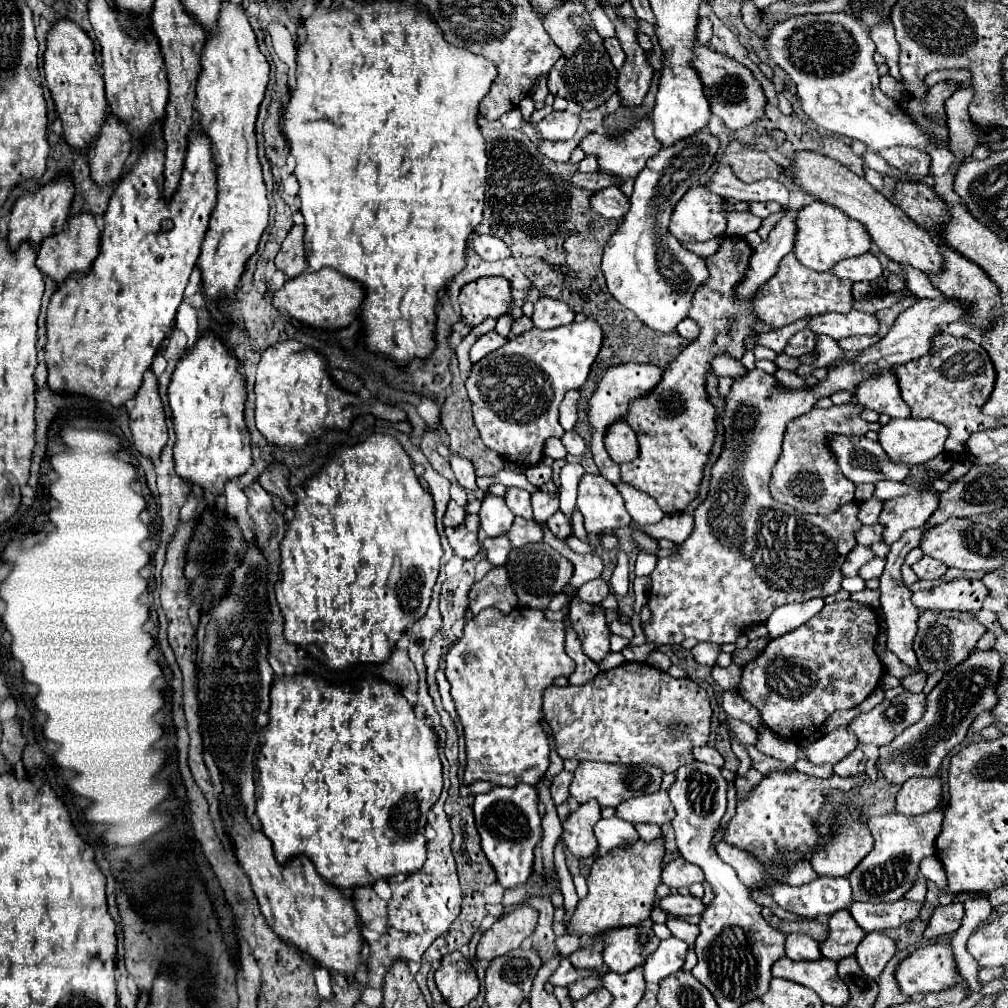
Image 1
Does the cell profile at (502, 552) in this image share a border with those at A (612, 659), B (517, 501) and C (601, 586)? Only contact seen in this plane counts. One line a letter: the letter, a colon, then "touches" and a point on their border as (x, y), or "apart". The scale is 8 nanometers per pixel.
A: apart
B: apart
C: apart

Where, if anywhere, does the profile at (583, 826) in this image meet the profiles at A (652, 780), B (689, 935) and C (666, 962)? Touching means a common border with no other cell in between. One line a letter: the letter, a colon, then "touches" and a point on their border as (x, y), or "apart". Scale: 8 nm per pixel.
A: touches (595, 802)
B: apart
C: apart

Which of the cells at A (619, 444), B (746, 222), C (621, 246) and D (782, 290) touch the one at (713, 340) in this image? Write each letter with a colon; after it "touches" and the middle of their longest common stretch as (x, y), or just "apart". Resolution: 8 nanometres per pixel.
A: touches (636, 439)
B: touches (734, 235)
C: touches (700, 286)
D: touches (754, 310)

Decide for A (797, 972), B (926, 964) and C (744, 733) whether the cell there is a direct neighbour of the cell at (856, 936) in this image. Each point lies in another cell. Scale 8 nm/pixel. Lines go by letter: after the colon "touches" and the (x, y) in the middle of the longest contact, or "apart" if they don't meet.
A: touches (829, 958)
B: apart
C: apart

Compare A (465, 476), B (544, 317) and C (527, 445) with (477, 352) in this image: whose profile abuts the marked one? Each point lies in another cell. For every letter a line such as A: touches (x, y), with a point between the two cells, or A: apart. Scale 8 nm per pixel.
A: apart
B: apart
C: touches (489, 353)

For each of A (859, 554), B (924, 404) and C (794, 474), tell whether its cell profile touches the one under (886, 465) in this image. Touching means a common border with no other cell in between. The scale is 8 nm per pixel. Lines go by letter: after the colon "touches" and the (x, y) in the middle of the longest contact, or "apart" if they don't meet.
A: apart
B: apart
C: touches (834, 455)

